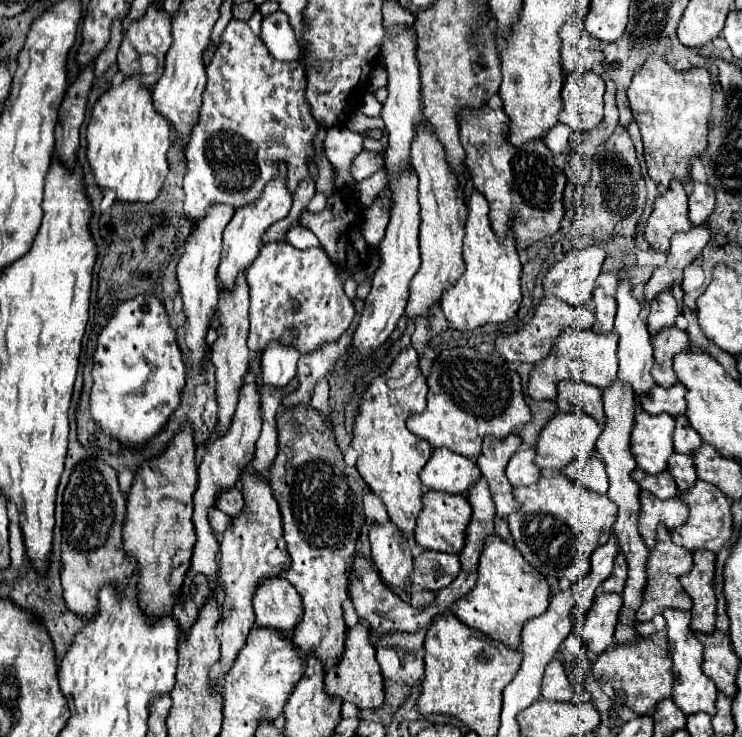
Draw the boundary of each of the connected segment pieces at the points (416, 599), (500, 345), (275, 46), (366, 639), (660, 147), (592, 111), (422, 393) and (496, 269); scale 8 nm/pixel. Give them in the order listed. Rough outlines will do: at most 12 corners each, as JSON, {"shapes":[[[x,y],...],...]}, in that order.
{"shapes":[[[414,590],[410,604],[414,608],[430,604],[434,592]],[[544,296],[518,332],[494,340],[510,362],[536,364],[562,328],[592,328],[592,306]],[[282,10],[262,18],[262,42],[276,60],[300,60]],[[364,624],[348,628],[326,692],[380,708],[384,680]],[[648,56],[628,88],[648,176],[706,150],[712,82]],[[568,72],[558,122],[592,130],[604,114],[604,80]],[[408,346],[368,384],[356,468],[406,538],[432,446],[406,428],[428,386]],[[472,190],[464,272],[440,306],[456,330],[512,320],[520,256]]]}

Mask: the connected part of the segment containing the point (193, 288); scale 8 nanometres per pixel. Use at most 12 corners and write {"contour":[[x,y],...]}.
{"contour":[[212,204],[178,262],[184,344],[200,370],[230,204]]}

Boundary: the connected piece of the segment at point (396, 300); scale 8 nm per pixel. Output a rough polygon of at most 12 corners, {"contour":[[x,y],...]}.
{"contour":[[388,172],[392,210],[352,348],[386,342],[420,268],[418,176]]}

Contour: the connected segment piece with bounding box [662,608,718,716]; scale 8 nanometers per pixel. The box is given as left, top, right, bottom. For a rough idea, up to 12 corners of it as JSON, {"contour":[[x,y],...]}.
{"contour":[[668,608],[674,704],[714,716],[718,690],[702,672],[690,612]]}

